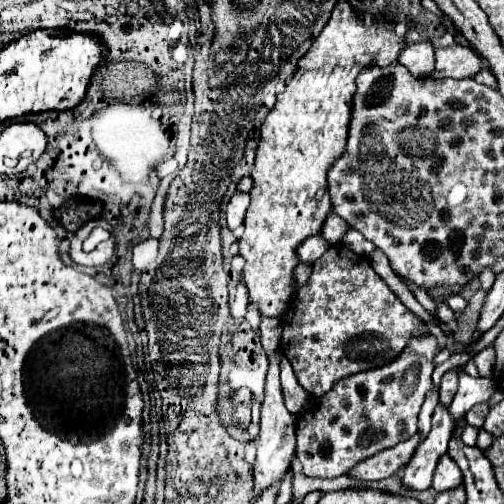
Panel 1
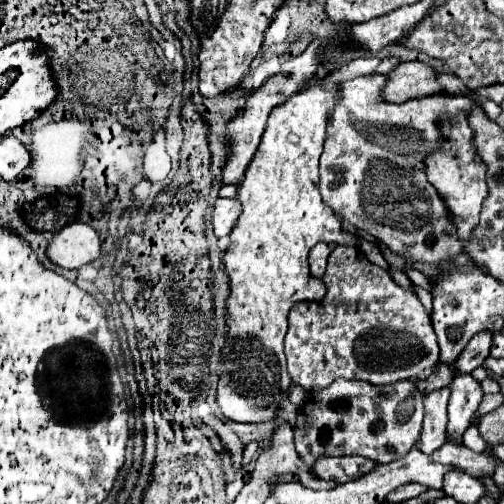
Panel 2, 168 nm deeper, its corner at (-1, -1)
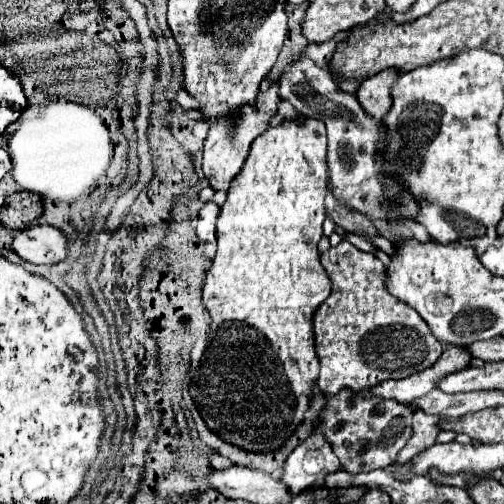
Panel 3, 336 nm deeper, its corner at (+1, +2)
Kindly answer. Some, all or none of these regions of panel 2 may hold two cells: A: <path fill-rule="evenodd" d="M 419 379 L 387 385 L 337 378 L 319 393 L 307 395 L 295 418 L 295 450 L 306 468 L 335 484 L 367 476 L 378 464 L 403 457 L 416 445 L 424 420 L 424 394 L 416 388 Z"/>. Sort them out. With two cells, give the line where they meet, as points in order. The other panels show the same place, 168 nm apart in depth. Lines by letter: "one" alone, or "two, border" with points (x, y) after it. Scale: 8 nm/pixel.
A: two, border (378, 463), (361, 455), (327, 455), (321, 456), (311, 467), (311, 470)

